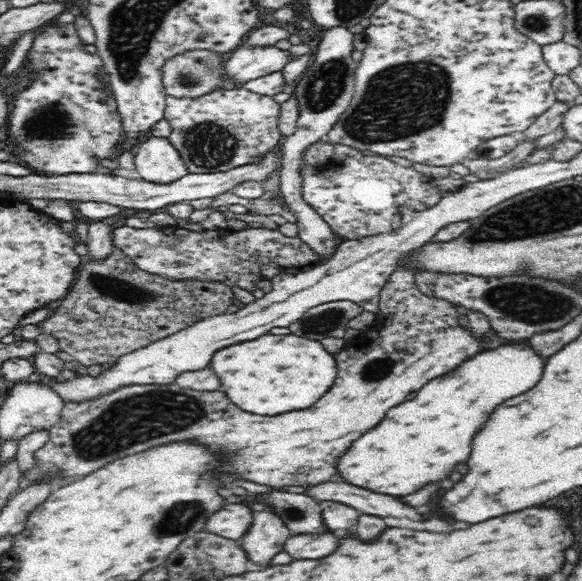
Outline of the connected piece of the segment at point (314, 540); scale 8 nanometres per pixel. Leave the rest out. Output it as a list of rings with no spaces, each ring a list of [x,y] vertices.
[[[341,533],[298,534],[284,542],[284,550],[294,560],[318,560],[330,556],[340,546]]]

